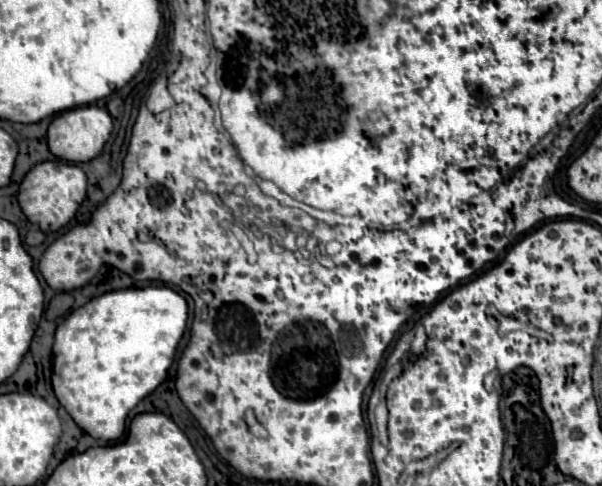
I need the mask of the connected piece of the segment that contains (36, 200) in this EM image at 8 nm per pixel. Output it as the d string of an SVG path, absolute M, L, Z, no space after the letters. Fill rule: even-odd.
M45 161L37 163L25 175L23 183L19 185L17 199L25 217L33 225L37 225L41 231L59 231L77 213L79 205L85 199L85 191L87 191L87 177L77 165L65 161Z

